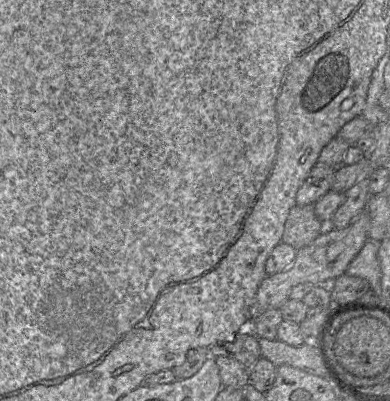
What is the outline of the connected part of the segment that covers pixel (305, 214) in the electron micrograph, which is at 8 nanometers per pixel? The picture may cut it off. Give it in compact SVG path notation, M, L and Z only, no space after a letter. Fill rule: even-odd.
M295 205L285 222L281 241L300 250L314 241L327 225L316 216L314 205Z

